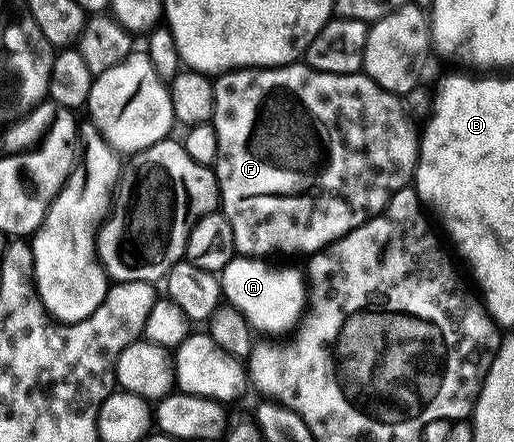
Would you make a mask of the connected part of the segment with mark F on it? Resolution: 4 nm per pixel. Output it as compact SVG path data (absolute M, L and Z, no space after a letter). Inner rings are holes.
M301 61L292 62L289 66L272 66L269 68L243 68L241 70L227 70L225 74L219 74L213 79L214 84L214 116L212 125L216 132L216 140L218 141L218 160L214 163L212 169L218 175L218 193L220 195L220 210L226 215L228 224L232 224L232 236L234 237L234 249L239 255L247 258L265 259L266 254L303 254L309 256L317 254L325 246L333 244L337 238L342 238L348 232L352 232L360 224L364 224L369 218L379 214L388 204L388 200L400 188L411 185L414 177L414 169L418 163L418 144L420 141L419 131L414 130L414 126L410 123L410 118L406 115L406 110L402 107L403 99L397 94L388 92L384 88L380 88L380 84L376 84L370 79L365 72L356 74L333 74L332 72L320 72L312 67L303 64Z

